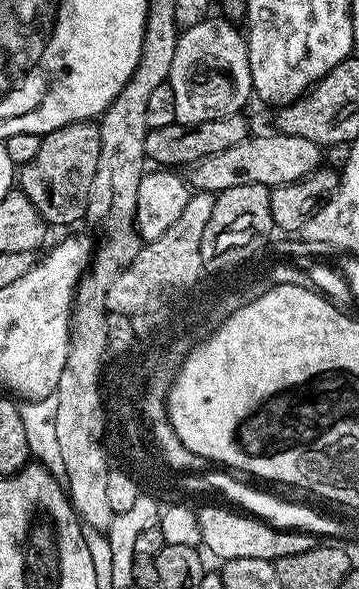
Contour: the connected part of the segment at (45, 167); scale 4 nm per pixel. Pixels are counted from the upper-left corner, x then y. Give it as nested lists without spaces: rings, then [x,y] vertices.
[[[78,120],[66,124],[47,133],[33,162],[18,169],[18,187],[29,198],[29,202],[37,206],[48,225],[75,224],[87,216],[89,190],[93,186],[93,174],[97,174],[97,158],[101,158],[98,123]]]

